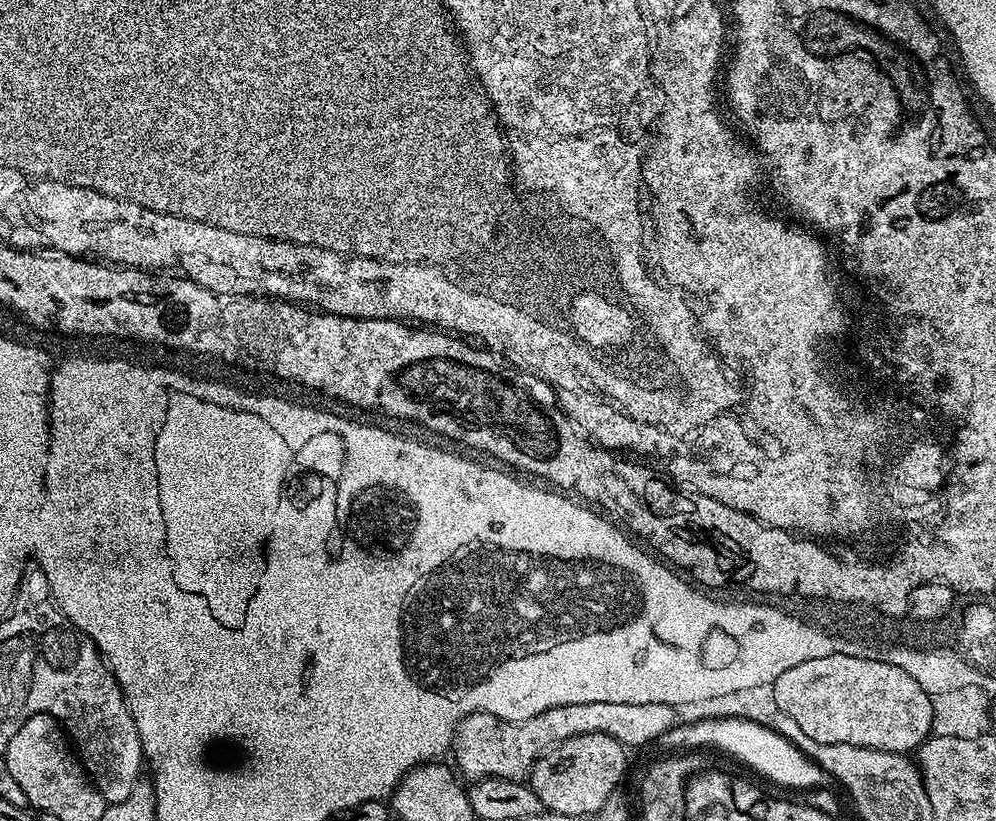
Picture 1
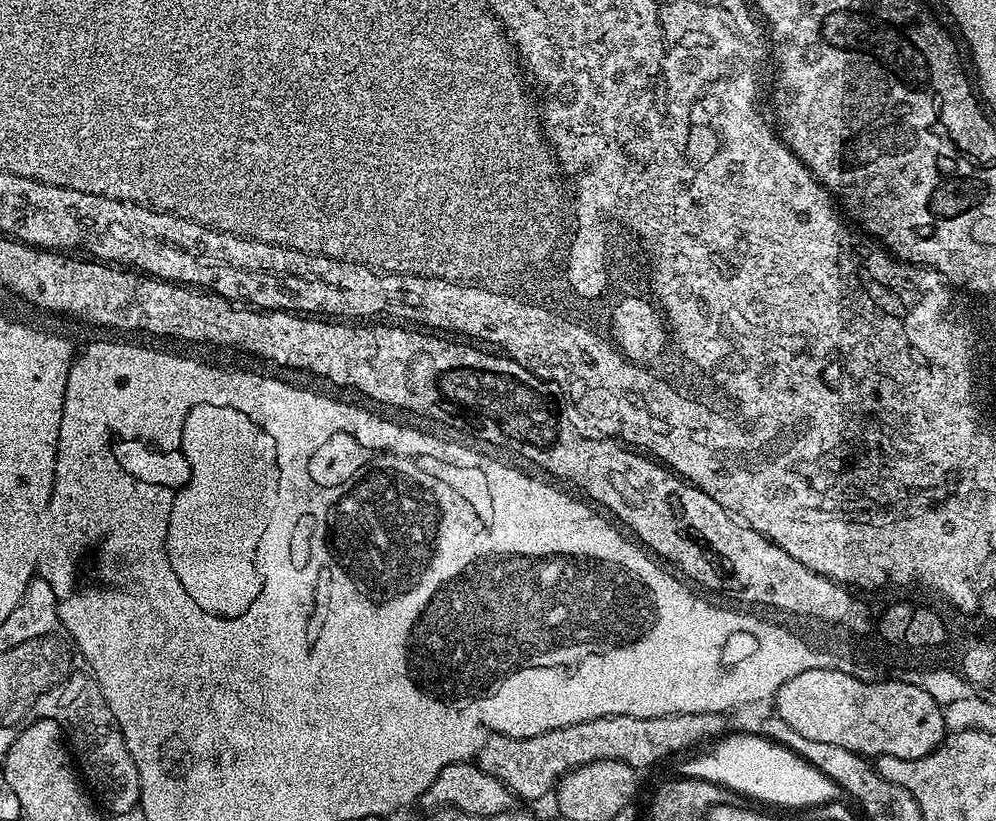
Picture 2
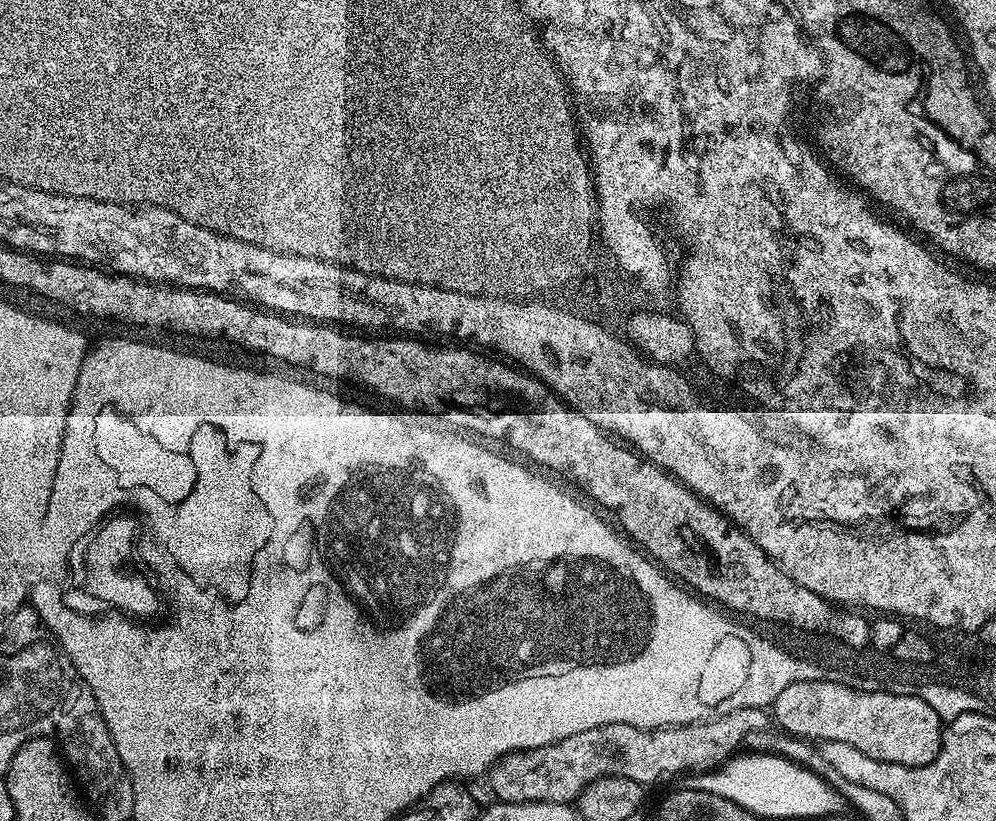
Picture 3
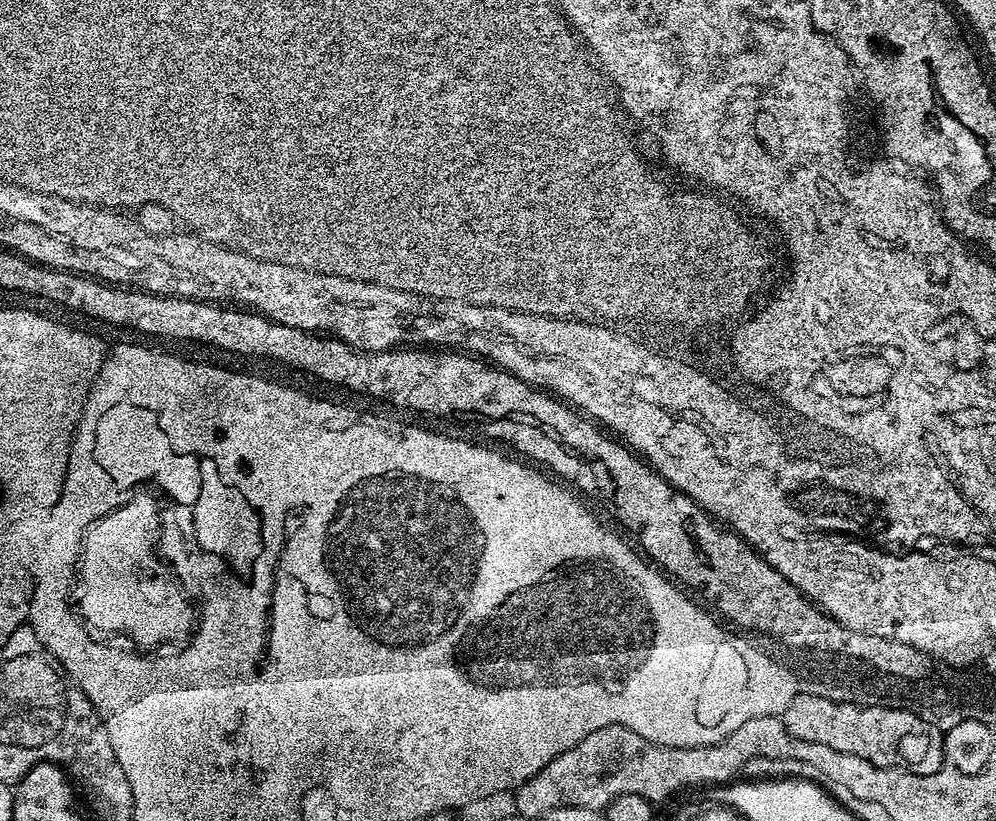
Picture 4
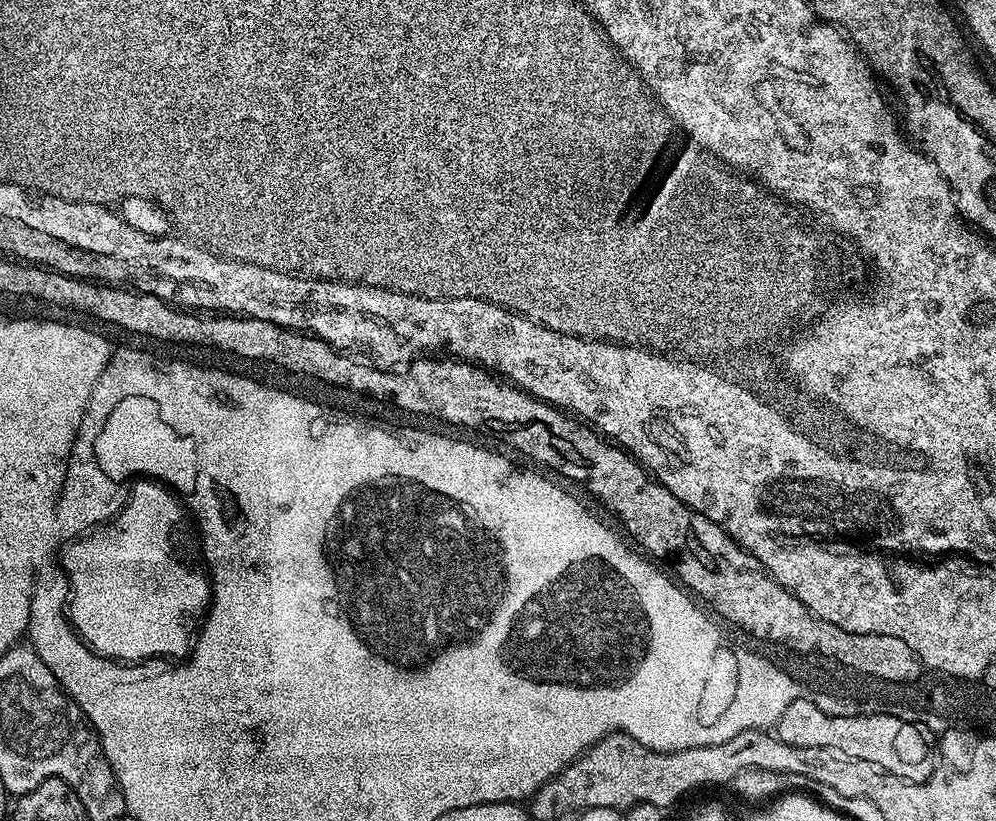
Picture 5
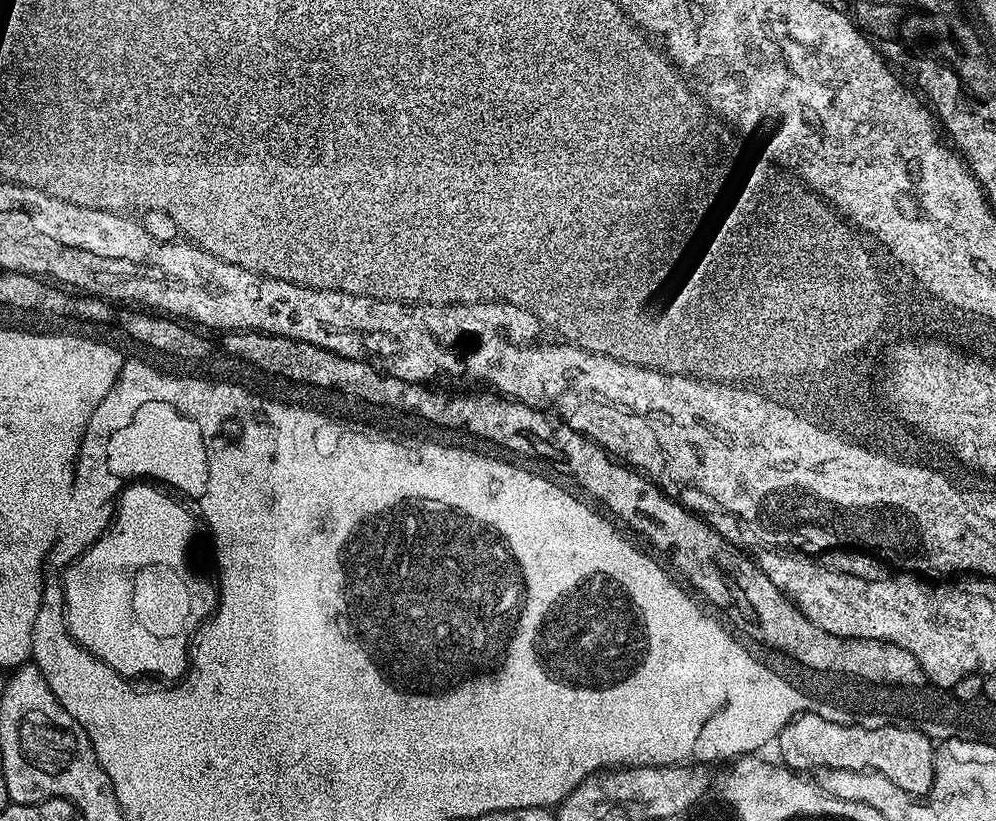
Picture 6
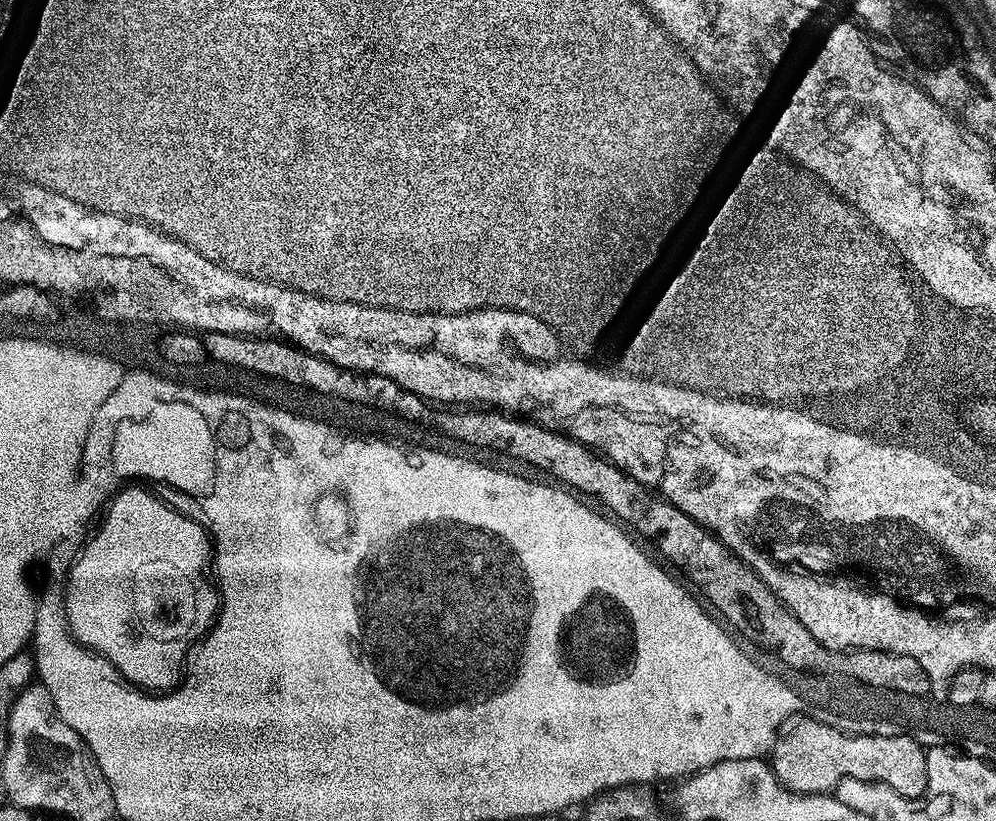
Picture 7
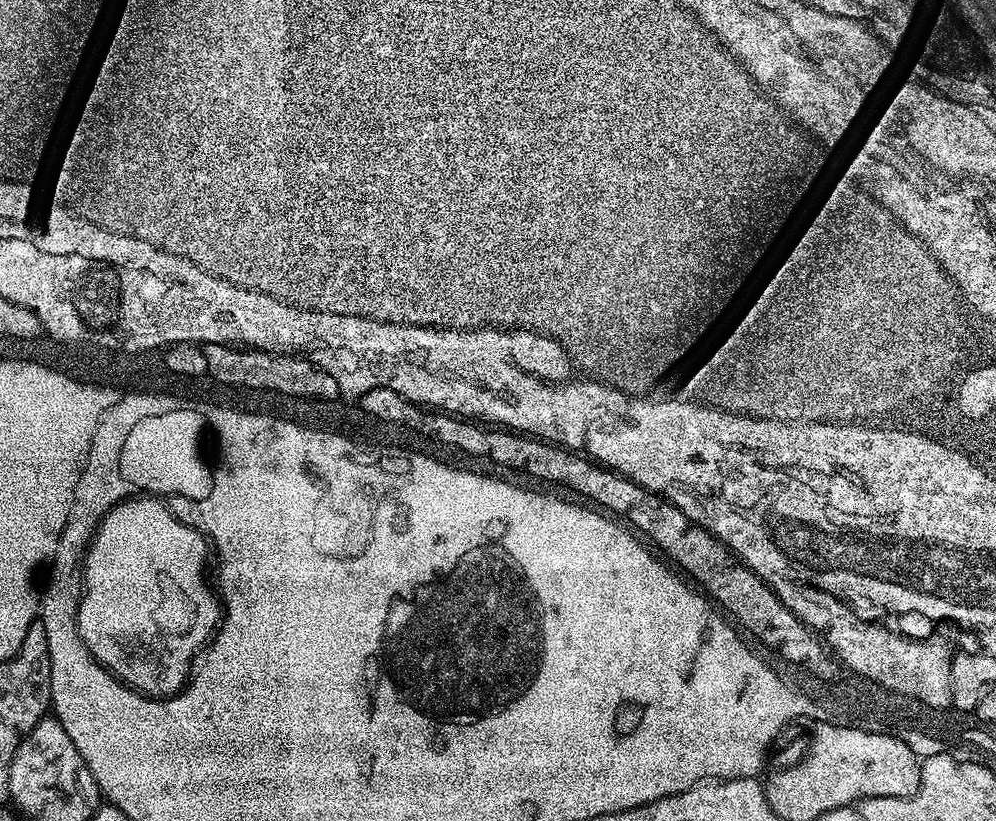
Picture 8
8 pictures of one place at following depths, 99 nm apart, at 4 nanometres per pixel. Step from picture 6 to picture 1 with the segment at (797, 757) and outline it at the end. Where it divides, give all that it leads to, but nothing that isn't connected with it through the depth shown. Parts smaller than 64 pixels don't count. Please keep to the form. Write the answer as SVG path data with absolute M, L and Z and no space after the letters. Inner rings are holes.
M826 654L822 658L810 658L810 662L798 662L798 666L790 666L786 674L778 674L771 686L778 710L782 710L782 714L790 714L802 734L814 742L912 754L934 732L933 697L922 690L922 686L918 686L918 682L910 678L906 670L893 662L854 658L850 654Z

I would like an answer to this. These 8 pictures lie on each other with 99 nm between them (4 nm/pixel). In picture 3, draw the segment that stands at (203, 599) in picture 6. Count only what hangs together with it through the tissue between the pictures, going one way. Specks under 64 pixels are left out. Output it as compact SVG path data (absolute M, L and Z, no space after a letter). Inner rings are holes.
M109 514L105 516L104 523L91 533L88 540L88 553L82 556L82 567L84 566L84 580L88 583L88 592L97 596L104 604L109 604L109 609L120 614L127 614L132 618L152 618L152 615L160 608L160 596L152 589L152 584L144 576L135 576L132 572L124 569L124 559L132 552L132 539L136 536L136 524L132 520L123 520L123 515Z

